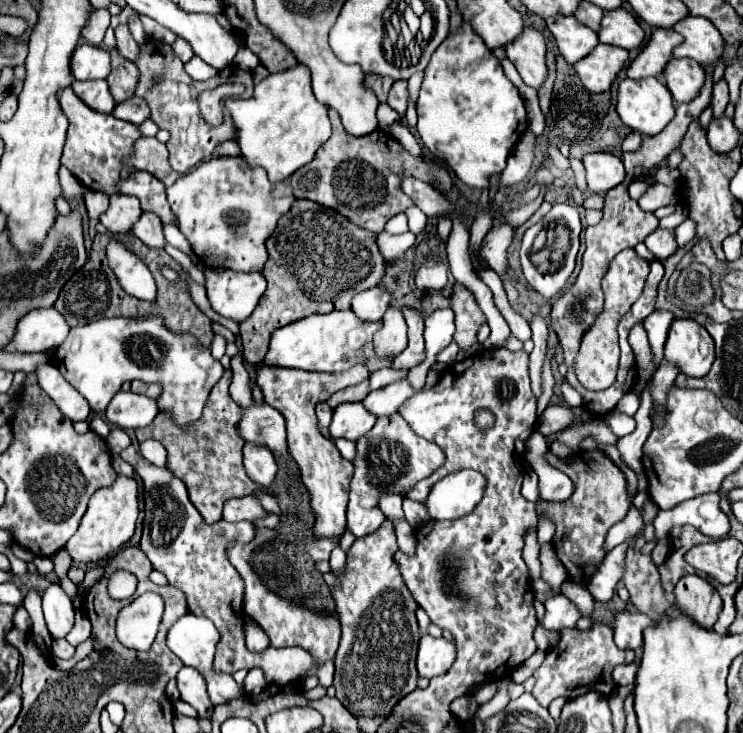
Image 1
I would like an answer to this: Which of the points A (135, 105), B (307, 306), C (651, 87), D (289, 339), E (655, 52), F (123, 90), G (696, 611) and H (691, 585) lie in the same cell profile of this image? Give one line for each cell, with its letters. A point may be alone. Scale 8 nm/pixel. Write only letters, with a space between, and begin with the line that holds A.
A
B
C
D
E
F
G H

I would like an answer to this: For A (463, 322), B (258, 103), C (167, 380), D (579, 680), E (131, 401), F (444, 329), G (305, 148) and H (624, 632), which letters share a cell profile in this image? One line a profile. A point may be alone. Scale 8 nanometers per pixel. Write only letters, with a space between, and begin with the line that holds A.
A
B G
C
D
E
F
H

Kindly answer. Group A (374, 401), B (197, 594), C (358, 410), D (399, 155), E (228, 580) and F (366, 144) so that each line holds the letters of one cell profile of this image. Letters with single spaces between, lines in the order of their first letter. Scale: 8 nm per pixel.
A
B E
C
D F

